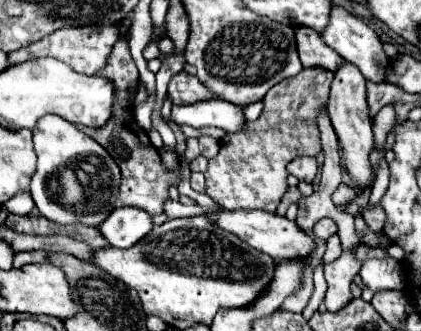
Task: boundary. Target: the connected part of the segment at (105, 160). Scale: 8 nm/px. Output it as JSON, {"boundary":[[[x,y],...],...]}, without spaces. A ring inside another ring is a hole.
{"boundary":[[[49,115],[43,117],[37,127],[33,129],[33,145],[35,145],[35,153],[37,153],[37,171],[33,175],[31,181],[31,197],[39,209],[39,213],[59,225],[71,225],[71,223],[85,223],[85,225],[93,225],[97,227],[101,221],[105,221],[109,217],[109,213],[115,209],[115,199],[117,199],[117,189],[121,185],[121,171],[117,167],[117,163],[113,161],[113,157],[89,135],[85,135],[83,131],[79,131],[73,123],[57,117],[57,115]],[[73,161],[87,161],[85,165],[89,165],[89,187],[87,187],[87,195],[83,195],[81,201],[73,203],[65,199],[63,195],[63,187],[59,181],[59,171],[67,165],[71,165]]]}

